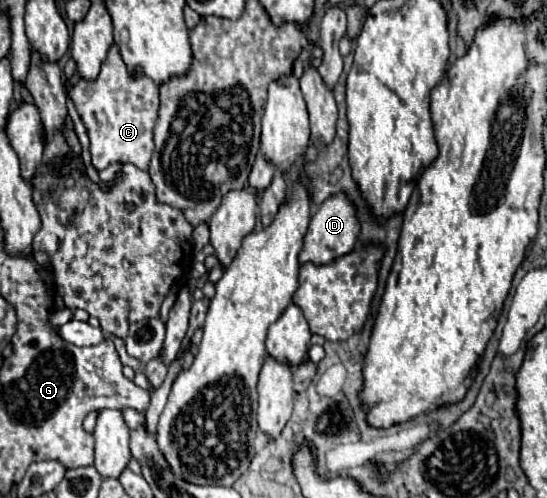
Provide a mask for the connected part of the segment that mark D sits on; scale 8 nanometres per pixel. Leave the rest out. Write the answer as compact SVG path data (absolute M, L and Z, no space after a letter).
M340 193L326 199L310 219L310 227L304 235L304 247L298 255L300 265L302 263L330 263L330 259L340 259L342 255L348 255L350 251L354 251L358 231L360 231L360 225L356 221L356 211L350 205L348 197Z

